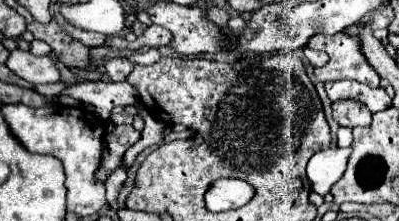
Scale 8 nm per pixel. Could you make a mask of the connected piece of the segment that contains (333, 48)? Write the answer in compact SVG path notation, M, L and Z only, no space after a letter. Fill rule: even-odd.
M343 33L315 35L313 39L309 39L307 47L325 51L329 55L329 63L323 69L315 69L315 77L319 81L325 83L335 79L353 79L369 87L379 87L381 79L361 55L359 39L347 37Z

